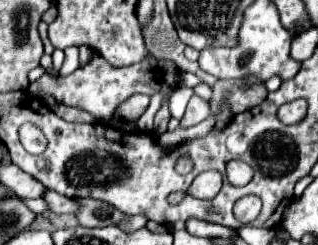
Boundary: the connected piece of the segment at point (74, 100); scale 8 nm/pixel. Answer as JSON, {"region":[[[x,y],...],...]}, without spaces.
{"region":[[[97,56],[89,64],[77,68],[69,76],[59,76],[55,80],[49,78],[49,76],[41,76],[39,80],[29,84],[27,92],[33,94],[35,98],[53,96],[53,98],[57,98],[59,102],[63,102],[67,106],[77,106],[81,110],[87,110],[99,122],[107,122],[109,116],[119,106],[119,102],[125,102],[133,94],[153,96],[153,94],[161,92],[163,94],[163,104],[155,114],[155,130],[167,130],[167,124],[171,120],[171,112],[169,112],[167,104],[169,104],[171,92],[179,86],[179,80],[181,80],[181,70],[171,60],[157,60],[157,58],[151,56],[151,60],[141,60],[139,64],[131,64],[131,66],[125,66],[125,68],[115,68],[115,66],[111,68],[111,64],[107,64],[103,58]]]}

